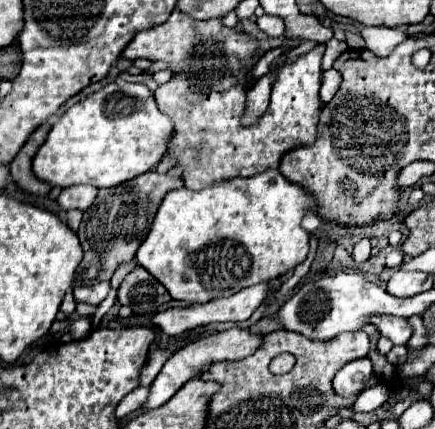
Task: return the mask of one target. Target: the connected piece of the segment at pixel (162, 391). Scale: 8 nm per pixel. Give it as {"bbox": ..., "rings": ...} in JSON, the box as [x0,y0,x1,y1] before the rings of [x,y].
{"bbox":[144,327,264,409],"rings":[[[232,327],[228,331],[212,333],[212,335],[204,337],[204,339],[198,339],[194,343],[188,343],[186,347],[182,347],[180,351],[176,351],[166,361],[166,367],[162,367],[162,371],[158,373],[158,377],[154,379],[154,383],[150,387],[150,397],[148,397],[148,403],[144,405],[144,409],[154,409],[154,407],[164,405],[186,381],[198,377],[212,363],[216,363],[216,361],[236,361],[236,359],[244,359],[246,355],[252,355],[262,345],[262,339],[264,339],[262,335],[256,335],[250,329]]]}

